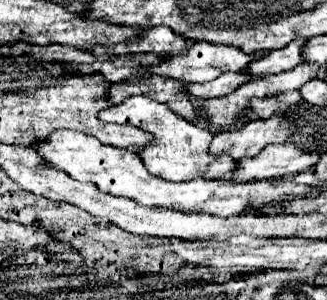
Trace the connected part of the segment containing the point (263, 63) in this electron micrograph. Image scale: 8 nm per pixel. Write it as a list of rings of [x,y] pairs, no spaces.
[[[291,41],[285,49],[277,49],[277,53],[263,53],[265,57],[251,61],[245,73],[263,79],[267,75],[275,75],[275,73],[293,69],[301,63],[301,45],[305,45],[305,41]]]

